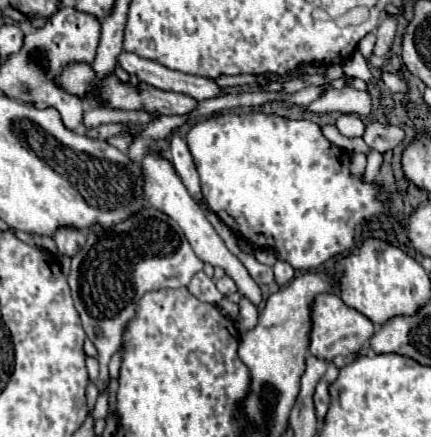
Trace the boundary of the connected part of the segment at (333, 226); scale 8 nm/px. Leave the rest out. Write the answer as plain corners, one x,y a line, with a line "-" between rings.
229,113
195,123
185,135
185,141
211,211
251,247
273,249
279,259
291,263
295,269
315,269
327,259
345,253
353,245
355,227
383,211
383,203
377,199
377,187
351,175
347,169
349,157
333,147
313,121
293,121
265,113

